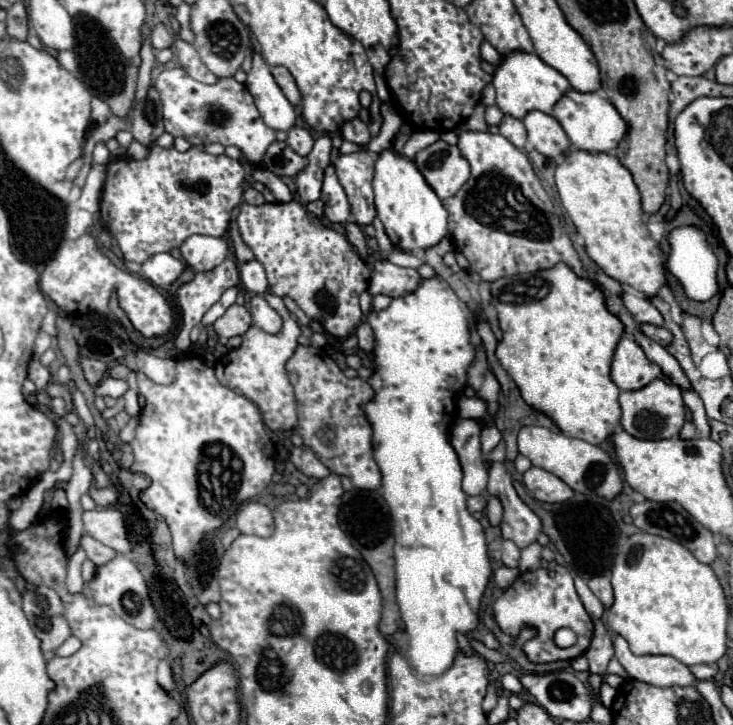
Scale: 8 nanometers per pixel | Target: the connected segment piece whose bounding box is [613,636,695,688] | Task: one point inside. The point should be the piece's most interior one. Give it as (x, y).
(663, 671)

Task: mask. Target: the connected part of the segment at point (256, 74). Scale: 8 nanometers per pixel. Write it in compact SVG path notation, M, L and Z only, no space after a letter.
M259 54L253 56L253 68L247 74L245 86L255 98L255 106L261 112L261 118L265 120L269 128L287 132L295 124L297 120L295 108L283 96L281 88L275 84L271 76L267 62Z

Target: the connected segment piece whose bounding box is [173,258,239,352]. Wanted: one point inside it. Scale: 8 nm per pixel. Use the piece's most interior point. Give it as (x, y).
(194, 299)

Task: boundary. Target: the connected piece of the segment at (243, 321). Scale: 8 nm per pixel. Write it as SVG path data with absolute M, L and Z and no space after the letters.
M233 304L229 306L229 310L213 324L215 332L221 336L221 338L233 338L233 336L243 336L249 328L251 328L253 320L251 320L251 314L245 306L239 306L239 304Z

